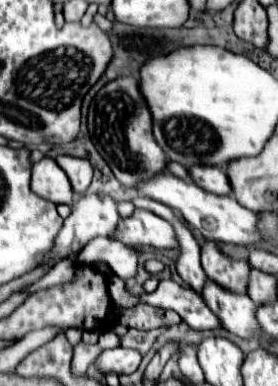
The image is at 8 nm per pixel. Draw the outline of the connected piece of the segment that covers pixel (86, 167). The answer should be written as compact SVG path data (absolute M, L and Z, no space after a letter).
M58 156L56 162L58 162L58 166L64 168L66 176L70 178L74 194L82 196L88 190L90 180L92 180L92 166L90 166L90 162L82 160L82 158L74 158L74 156Z

